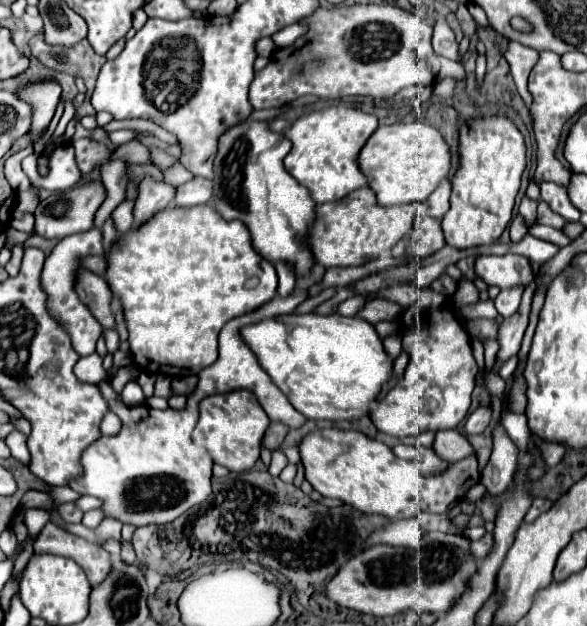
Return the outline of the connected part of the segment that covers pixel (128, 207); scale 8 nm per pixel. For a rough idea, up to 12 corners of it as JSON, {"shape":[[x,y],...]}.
{"shape":[[134,199],[114,209],[112,219],[118,233],[134,225]]}

